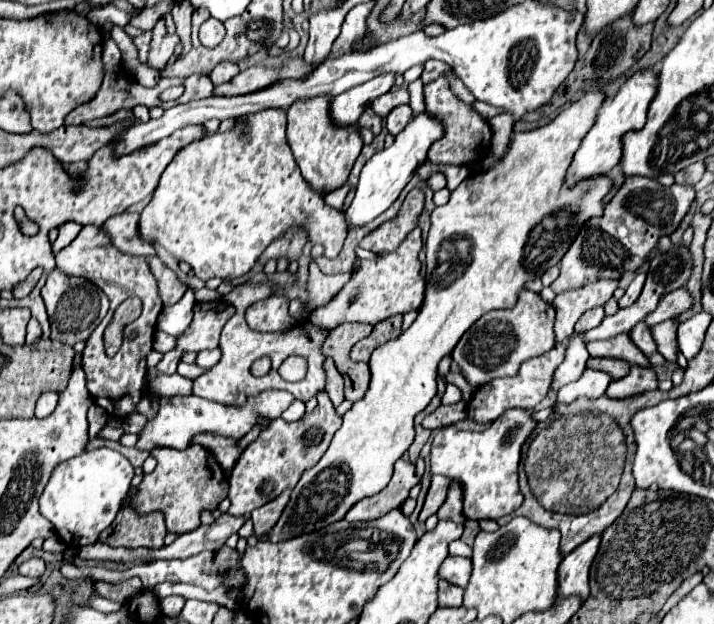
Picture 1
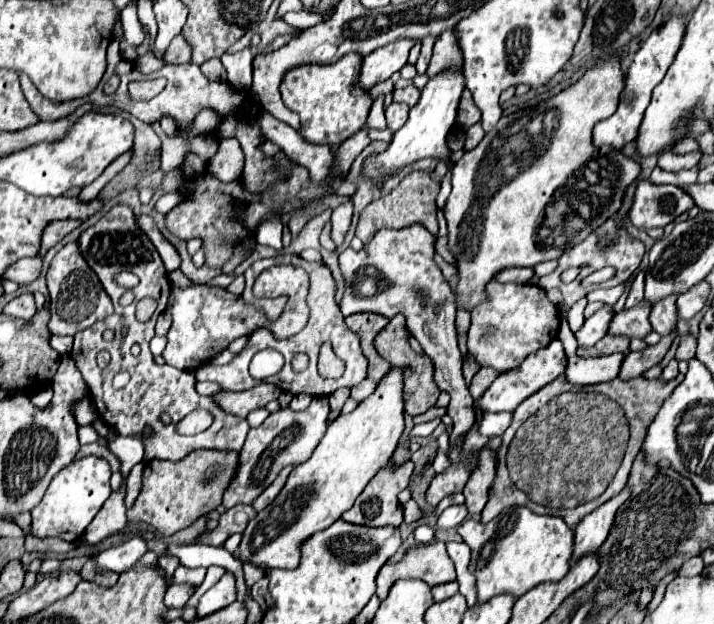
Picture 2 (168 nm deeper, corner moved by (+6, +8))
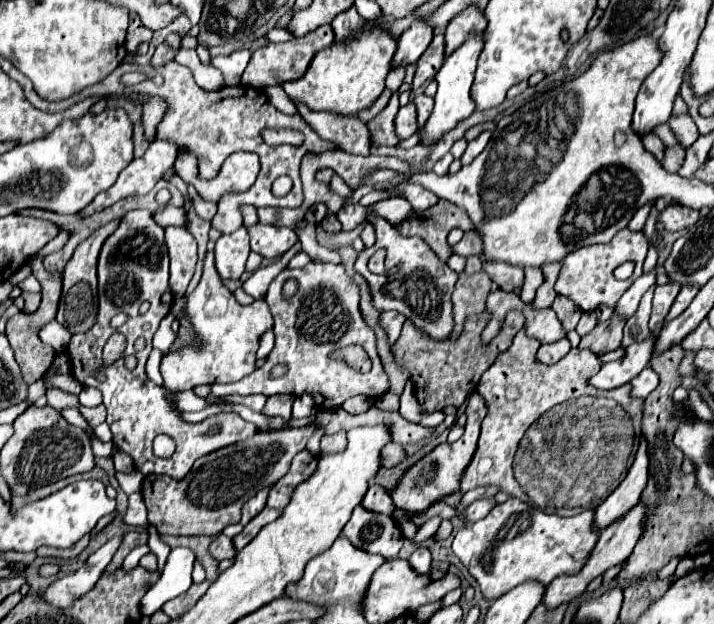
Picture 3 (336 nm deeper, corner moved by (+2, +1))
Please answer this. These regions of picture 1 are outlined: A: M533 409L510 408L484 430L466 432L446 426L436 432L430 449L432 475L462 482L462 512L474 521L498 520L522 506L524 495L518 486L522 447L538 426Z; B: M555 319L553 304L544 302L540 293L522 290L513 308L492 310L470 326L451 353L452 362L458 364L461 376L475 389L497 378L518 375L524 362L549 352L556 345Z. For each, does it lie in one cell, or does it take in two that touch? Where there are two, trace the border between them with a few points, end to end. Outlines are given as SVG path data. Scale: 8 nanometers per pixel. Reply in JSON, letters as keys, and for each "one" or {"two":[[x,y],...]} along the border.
{"A":"one","B":"one"}

